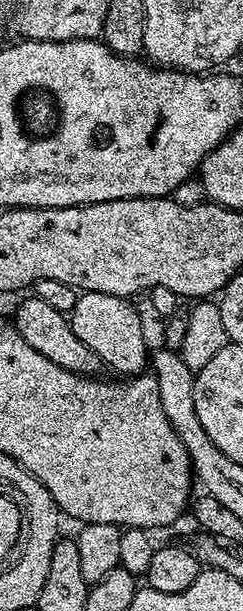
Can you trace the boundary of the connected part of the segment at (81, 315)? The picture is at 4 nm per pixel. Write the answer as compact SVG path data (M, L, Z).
M85 290L77 297L70 315L74 336L78 336L78 340L82 340L86 348L90 348L90 352L99 356L101 363L107 369L109 366L110 369L117 370L120 373L117 375L120 376L135 376L141 373L150 362L150 345L148 346L147 340L144 339L144 322L140 319L139 312L131 306L132 304L127 298L110 296L106 292Z

